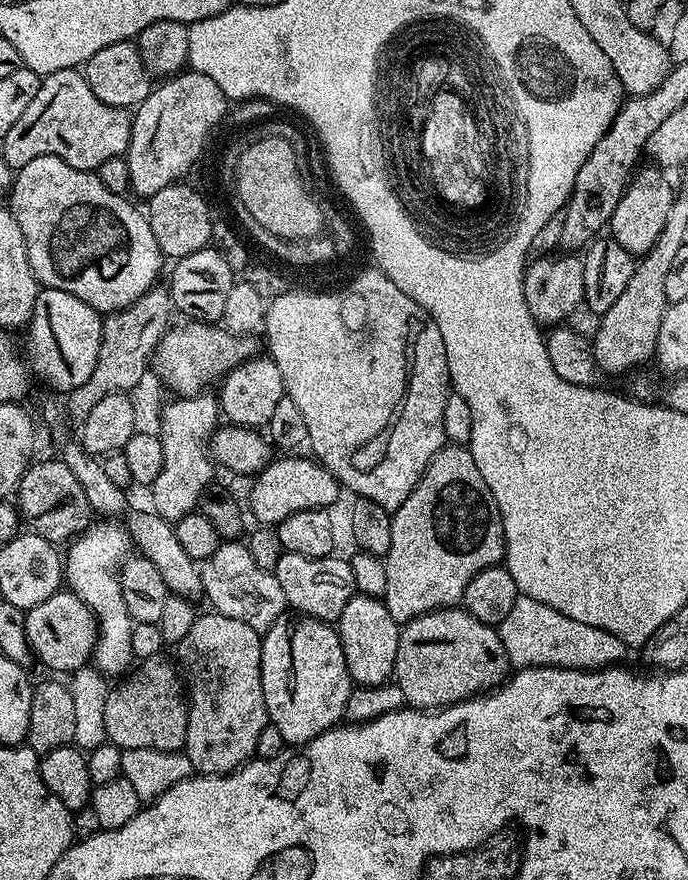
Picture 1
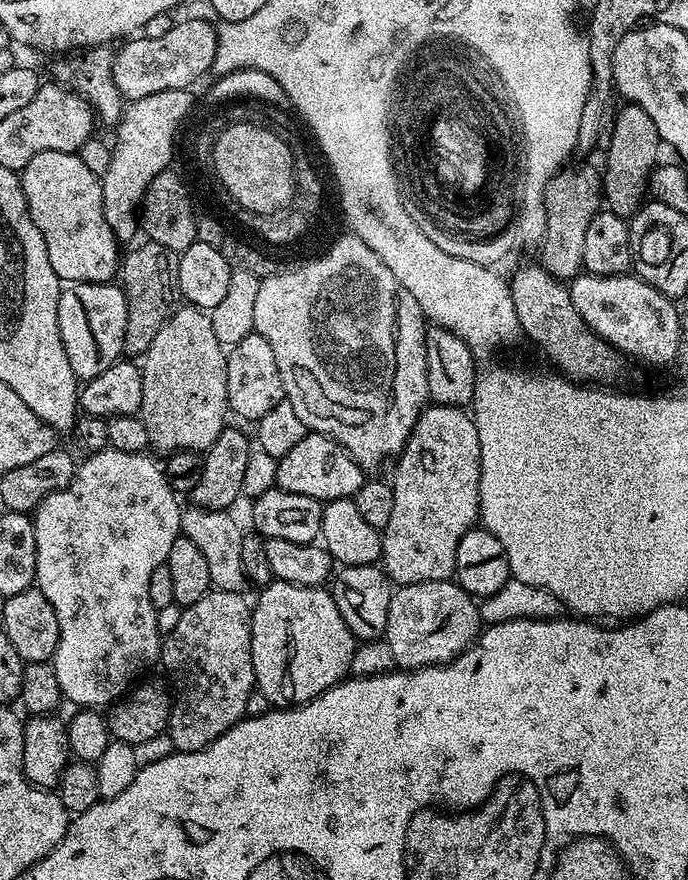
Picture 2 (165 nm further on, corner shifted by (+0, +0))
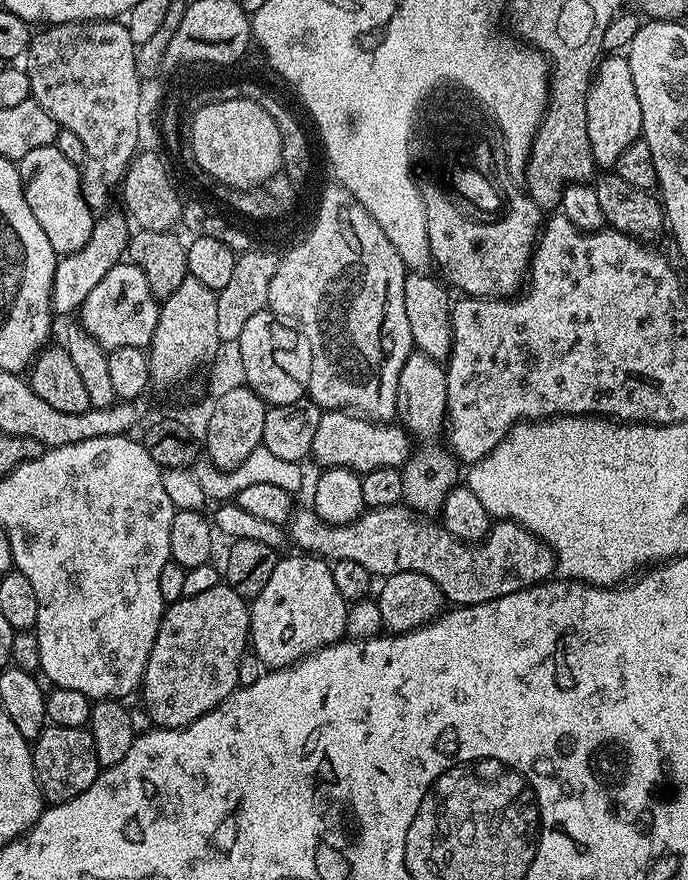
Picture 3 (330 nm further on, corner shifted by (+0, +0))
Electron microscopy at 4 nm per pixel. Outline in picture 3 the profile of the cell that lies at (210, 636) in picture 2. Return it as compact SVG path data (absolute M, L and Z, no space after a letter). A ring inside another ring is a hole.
M224 582L205 590L203 594L184 595L181 600L175 600L165 607L154 646L150 650L150 658L146 662L142 685L142 707L147 710L155 727L185 728L190 722L202 718L202 714L217 708L231 692L236 691L239 660L250 644L249 615L249 601L240 597Z

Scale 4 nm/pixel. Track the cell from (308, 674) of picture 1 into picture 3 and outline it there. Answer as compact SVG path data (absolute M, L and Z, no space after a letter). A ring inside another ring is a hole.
M315 554L295 555L278 560L266 586L250 604L250 646L268 670L288 668L346 636L349 601L338 594L332 564Z

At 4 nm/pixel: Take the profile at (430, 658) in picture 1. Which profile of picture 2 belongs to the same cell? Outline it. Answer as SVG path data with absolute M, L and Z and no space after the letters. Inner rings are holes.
M451 579L431 580L417 584L402 584L393 591L390 598L390 614L386 614L386 630L382 638L394 653L396 668L411 670L429 668L432 664L450 663L453 658L461 656L471 646L481 631L482 621L477 601Z

